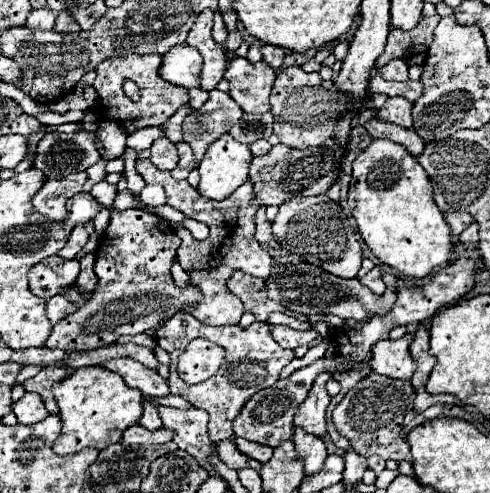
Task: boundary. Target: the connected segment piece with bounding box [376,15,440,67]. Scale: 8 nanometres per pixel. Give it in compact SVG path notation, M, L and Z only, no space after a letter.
M432 15L432 17L422 17L416 29L410 31L390 29L386 49L376 59L376 67L382 67L392 59L408 59L420 51L426 51L434 39L434 27L438 25L438 21L440 15Z

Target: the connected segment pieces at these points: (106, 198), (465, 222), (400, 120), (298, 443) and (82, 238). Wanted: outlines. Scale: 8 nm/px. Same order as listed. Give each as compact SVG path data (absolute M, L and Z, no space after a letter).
M100 181L100 183L96 183L96 185L92 187L90 193L92 193L104 207L110 207L112 201L114 201L114 197L116 197L116 193L118 193L118 189L116 189L116 185L110 185L108 181Z
M454 211L454 213L444 213L444 217L446 217L446 223L450 225L454 237L458 237L458 235L474 221L474 217L472 217L470 213L458 213L458 211Z
M390 97L378 111L376 119L396 123L400 127L412 127L412 103L404 97Z
M296 427L292 441L294 441L294 447L296 447L296 455L304 465L304 477L318 473L322 469L326 457L328 457L326 445L322 443L322 439L314 437L310 433L304 433L302 429Z
M78 225L76 229L72 229L66 245L60 249L60 257L74 259L82 251L82 247L86 245L86 241L88 241L88 233L86 233L86 229L82 225Z

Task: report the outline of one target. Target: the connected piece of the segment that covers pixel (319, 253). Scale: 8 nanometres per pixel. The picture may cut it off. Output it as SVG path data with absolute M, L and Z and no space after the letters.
M328 195L294 197L282 203L276 219L272 221L272 233L284 251L344 279L356 277L364 259L348 215L342 211L340 203L332 201Z

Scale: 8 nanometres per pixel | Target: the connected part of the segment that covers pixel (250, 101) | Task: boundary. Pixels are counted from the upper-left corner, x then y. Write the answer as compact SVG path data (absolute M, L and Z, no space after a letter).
M234 57L226 69L230 97L242 107L244 113L270 111L270 93L276 71L266 61L250 63L246 57Z

